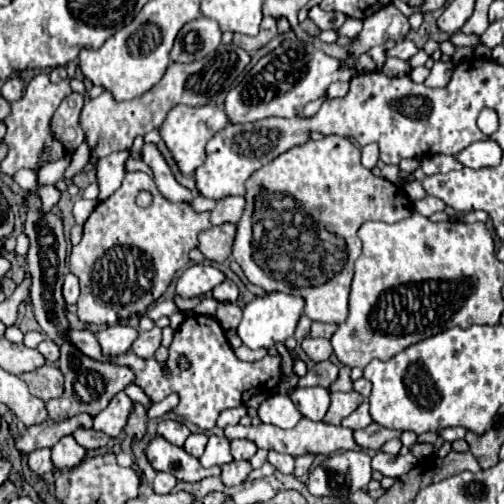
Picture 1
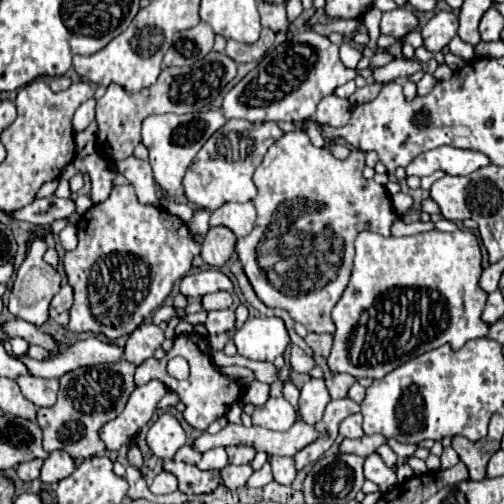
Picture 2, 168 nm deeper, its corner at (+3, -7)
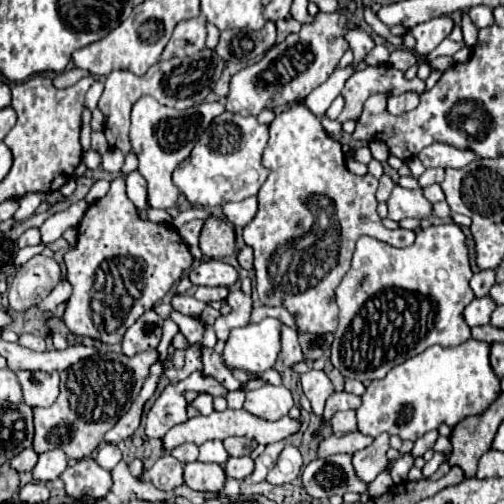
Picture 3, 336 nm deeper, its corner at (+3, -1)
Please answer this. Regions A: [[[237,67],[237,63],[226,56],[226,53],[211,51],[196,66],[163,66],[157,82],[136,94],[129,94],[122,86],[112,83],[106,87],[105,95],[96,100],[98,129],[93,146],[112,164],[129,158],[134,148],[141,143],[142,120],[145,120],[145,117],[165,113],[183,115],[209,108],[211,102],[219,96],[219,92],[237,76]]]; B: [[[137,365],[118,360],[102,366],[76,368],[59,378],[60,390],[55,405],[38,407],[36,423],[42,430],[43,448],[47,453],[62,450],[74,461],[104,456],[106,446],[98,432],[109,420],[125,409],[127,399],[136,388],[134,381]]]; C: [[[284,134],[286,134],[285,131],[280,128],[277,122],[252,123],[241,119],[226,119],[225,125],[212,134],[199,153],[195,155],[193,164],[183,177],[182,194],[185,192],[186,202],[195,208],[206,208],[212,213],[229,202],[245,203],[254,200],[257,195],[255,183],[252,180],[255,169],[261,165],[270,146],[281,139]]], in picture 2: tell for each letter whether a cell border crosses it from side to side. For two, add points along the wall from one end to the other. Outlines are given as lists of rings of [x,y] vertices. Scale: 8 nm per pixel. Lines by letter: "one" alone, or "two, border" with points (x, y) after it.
A: one
B: one
C: one

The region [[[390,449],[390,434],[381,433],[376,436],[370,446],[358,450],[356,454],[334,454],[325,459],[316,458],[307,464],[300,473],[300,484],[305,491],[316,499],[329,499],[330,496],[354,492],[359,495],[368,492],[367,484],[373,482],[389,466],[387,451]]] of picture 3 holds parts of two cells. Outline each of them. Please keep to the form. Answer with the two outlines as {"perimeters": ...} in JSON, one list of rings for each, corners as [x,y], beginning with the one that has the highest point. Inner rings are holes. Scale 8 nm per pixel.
{"perimeters":[[[[381,433],[374,438],[370,446],[352,454],[353,468],[361,482],[370,484],[389,466],[390,460],[387,458],[389,449],[390,434]]],[[[334,454],[325,459],[316,458],[307,464],[300,473],[300,484],[316,499],[329,499],[330,496],[354,492],[359,495],[368,492],[367,484],[355,473],[350,454]]]]}

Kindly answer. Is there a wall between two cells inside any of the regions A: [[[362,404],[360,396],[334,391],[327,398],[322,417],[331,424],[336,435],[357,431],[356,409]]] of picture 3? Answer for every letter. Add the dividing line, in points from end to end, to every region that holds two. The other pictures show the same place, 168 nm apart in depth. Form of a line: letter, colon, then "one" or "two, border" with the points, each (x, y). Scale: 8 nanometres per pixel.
A: two, border (355, 409), (338, 410), (327, 422)

